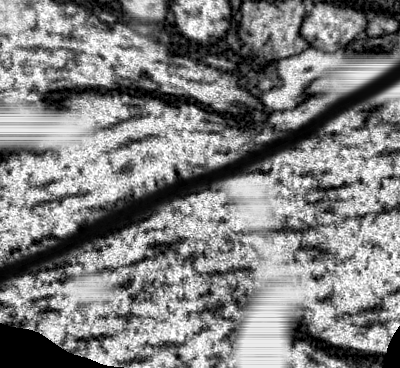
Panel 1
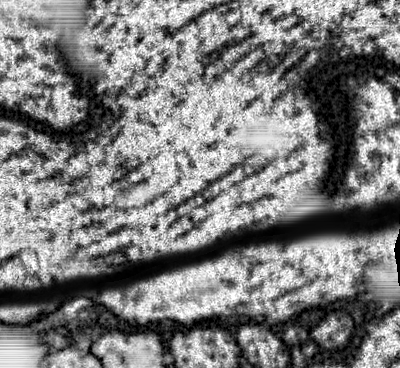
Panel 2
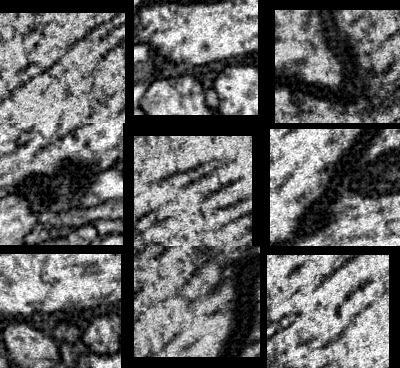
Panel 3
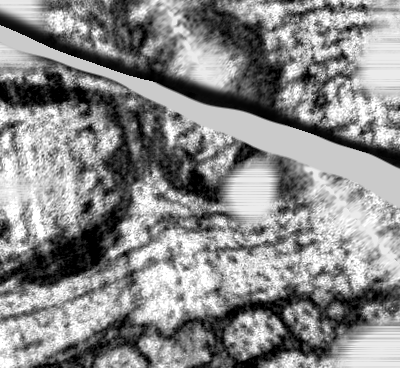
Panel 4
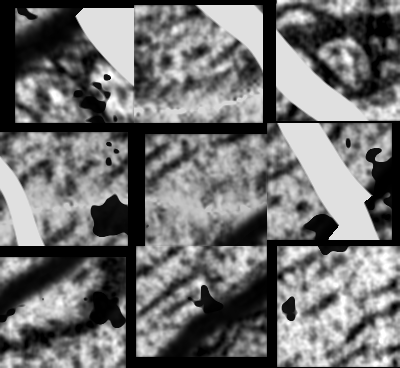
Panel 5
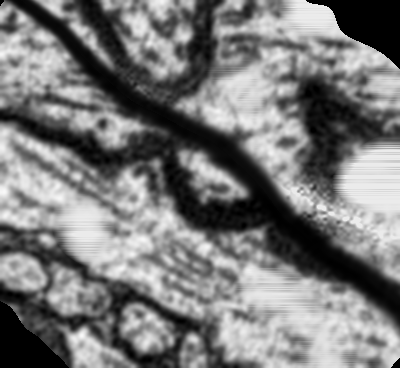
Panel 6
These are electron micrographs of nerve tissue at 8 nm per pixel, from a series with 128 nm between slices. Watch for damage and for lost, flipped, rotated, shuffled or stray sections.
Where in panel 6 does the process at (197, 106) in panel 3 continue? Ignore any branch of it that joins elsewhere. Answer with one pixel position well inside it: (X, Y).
(74, 295)

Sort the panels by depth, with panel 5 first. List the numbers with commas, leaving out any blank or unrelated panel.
5, 1, 3, 2, 6, 4

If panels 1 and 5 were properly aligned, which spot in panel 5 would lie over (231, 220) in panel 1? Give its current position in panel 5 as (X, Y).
(394, 283)

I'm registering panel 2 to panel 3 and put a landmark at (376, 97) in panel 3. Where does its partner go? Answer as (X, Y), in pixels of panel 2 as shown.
(89, 119)

